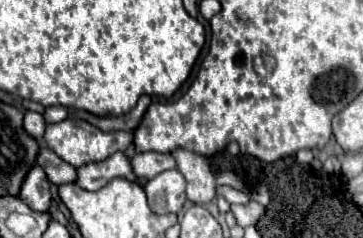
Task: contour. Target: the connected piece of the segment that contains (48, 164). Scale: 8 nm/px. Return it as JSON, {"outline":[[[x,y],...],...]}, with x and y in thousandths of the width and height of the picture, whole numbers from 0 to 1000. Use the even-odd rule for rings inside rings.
{"outline":[[[116,609],[116,643],[105,651],[105,693],[127,718],[132,752],[154,777],[171,777],[171,769],[193,769],[193,761],[209,761],[209,710],[171,676],[154,643],[143,643],[143,626],[132,626],[127,609]]]}

